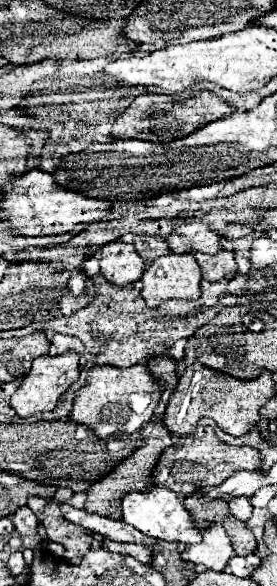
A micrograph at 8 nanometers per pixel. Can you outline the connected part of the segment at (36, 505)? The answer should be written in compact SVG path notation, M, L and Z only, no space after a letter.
M30 497L28 499L28 507L40 517L40 519L44 519L44 507L50 503L52 499L44 499L44 497Z

